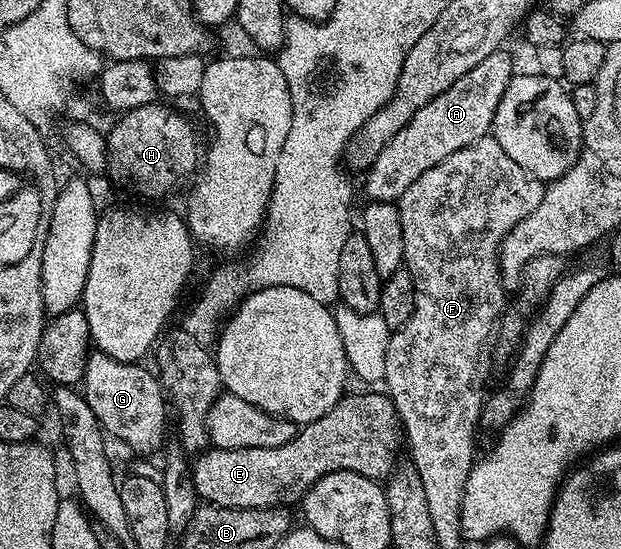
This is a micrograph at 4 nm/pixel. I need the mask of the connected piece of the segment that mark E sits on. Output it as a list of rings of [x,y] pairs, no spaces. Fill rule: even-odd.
[[[380,392],[345,394],[322,418],[303,425],[292,439],[273,448],[218,448],[209,447],[191,461],[192,481],[197,497],[205,505],[230,508],[274,508],[291,506],[303,500],[306,490],[331,472],[350,470],[377,482],[391,476],[398,463],[396,447],[402,444],[402,421],[392,405],[392,397]]]

